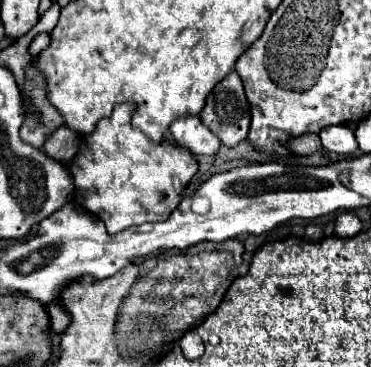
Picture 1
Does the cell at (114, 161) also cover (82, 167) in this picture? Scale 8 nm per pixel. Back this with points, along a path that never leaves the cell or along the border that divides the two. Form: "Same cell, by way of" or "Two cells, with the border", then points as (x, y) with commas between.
Same cell, by way of (89, 166)

